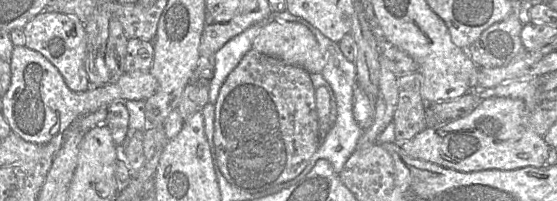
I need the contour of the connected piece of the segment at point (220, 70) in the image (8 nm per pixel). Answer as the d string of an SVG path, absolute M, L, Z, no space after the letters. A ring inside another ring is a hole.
M271 16L247 28L229 40L215 53L214 76L209 82L209 103L215 104L219 90L227 76L237 67L244 55L252 49L252 42L261 28L272 21Z

